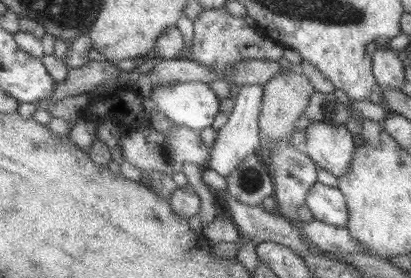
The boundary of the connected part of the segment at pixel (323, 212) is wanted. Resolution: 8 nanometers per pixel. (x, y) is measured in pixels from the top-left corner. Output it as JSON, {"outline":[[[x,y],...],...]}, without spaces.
{"outline":[[[316,182],[308,190],[304,202],[315,220],[336,227],[346,226],[346,222],[348,222],[347,206],[344,196],[336,187]]]}

